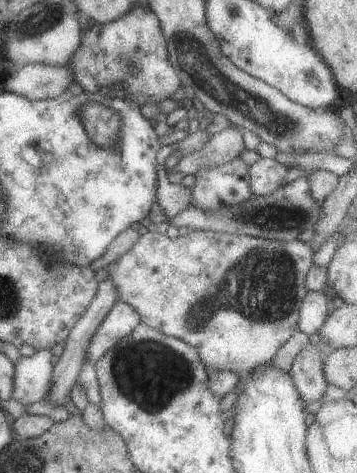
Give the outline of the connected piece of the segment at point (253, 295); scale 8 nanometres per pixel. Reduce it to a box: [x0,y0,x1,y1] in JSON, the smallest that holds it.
[106,231,314,377]

